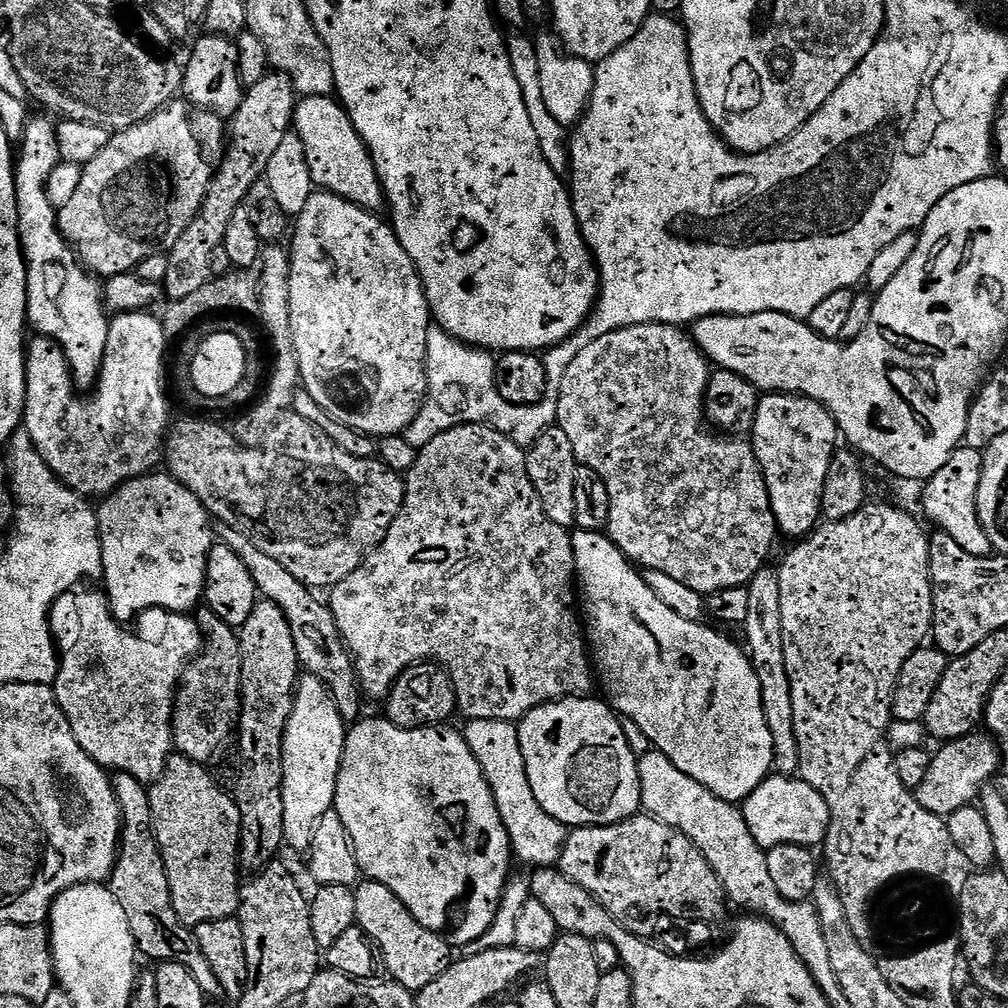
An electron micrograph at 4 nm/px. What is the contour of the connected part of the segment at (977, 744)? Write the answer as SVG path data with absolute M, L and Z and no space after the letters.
M973 734L950 740L937 747L940 749L935 749L926 778L914 790L917 802L930 810L930 814L946 818L958 810L975 805L979 801L980 793L995 781L992 779L1002 763L1000 745L991 735L980 735Z

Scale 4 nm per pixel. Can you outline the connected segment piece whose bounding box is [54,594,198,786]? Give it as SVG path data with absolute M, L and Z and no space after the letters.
M99 595L84 596L80 600L80 609L76 612L76 637L62 652L66 671L54 685L56 701L70 722L74 738L78 738L78 746L86 750L95 764L113 773L130 774L148 786L159 778L169 756L173 755L172 709L176 703L176 690L198 648L192 645L192 636L188 632L172 632L168 640L139 640L112 615L107 595Z

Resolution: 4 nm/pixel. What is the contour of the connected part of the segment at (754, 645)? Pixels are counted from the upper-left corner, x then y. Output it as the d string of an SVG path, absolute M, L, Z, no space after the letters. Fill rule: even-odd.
M771 566L760 568L747 590L750 606L742 625L745 632L743 643L754 666L754 674L758 674L758 686L762 686L762 710L766 714L766 726L770 726L770 738L774 738L774 768L783 776L795 777L800 770L800 751L798 738L794 738L794 694L790 694L790 674L786 674L786 650L782 646L782 589L778 586L777 569Z

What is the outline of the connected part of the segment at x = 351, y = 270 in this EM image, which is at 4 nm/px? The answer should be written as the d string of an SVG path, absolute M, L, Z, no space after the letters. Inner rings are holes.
M316 190L313 191L310 202L306 202L306 206L302 206L302 210L294 218L294 227L290 232L290 328L294 333L294 350L298 350L302 386L310 394L310 398L314 398L314 402L318 402L318 406L322 406L322 410L330 414L330 418L373 438L404 434L418 418L424 399L427 398L426 336L430 325L428 299L416 264L410 258L410 254L402 250L402 242L398 242L391 223L387 219L379 220L380 218L377 213L367 212L338 194Z

